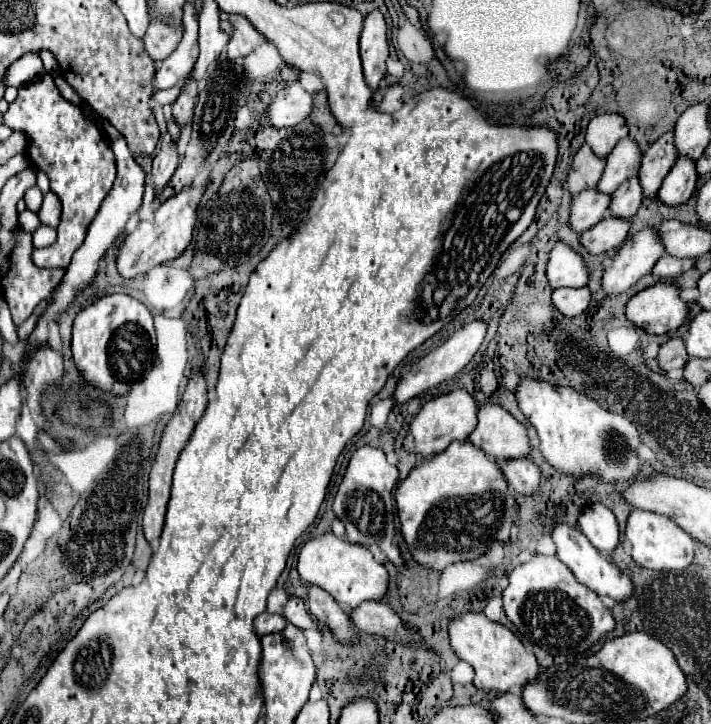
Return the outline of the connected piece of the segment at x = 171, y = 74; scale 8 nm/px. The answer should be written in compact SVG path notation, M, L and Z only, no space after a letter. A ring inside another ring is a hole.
M184 3L182 7L182 25L184 25L184 37L176 51L166 57L158 65L158 73L154 75L154 87L156 89L170 89L188 73L192 71L196 59L198 59L198 13L194 3Z

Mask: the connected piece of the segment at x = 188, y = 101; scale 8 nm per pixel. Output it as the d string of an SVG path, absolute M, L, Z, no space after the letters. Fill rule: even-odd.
M188 79L188 81L186 81L186 85L184 85L182 95L180 95L180 97L178 97L178 101L172 105L174 121L178 123L178 127L180 127L182 131L190 131L190 127L192 127L192 115L194 115L196 95L198 95L196 81Z

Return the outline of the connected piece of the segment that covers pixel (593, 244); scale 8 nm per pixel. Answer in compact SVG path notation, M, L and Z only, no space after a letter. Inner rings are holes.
M606 215L598 225L594 225L588 231L584 231L580 235L580 241L594 255L608 253L608 251L620 247L626 241L630 225L632 225L630 219Z

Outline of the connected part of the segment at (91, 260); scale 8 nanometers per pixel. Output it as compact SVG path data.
M104 122L103 130L106 131L108 139L110 139L110 147L116 155L116 167L118 167L118 175L116 175L116 181L114 181L114 187L110 189L110 193L106 195L106 199L102 201L96 217L92 219L90 227L88 227L88 233L86 233L86 239L82 243L82 247L74 253L74 259L70 261L62 281L58 283L58 287L52 291L52 297L48 299L48 305L44 307L42 315L38 317L38 323L32 331L32 335L28 337L26 341L26 351L24 351L24 357L30 359L32 353L36 353L36 349L40 349L42 345L48 343L48 325L50 323L56 323L60 319L60 315L74 303L74 299L78 297L78 293L82 293L84 289L88 289L96 275L98 275L98 267L100 267L100 261L104 259L104 255L108 253L108 249L118 241L118 237L124 233L126 229L126 223L128 219L140 209L140 203L142 203L142 193L144 193L144 183L146 183L146 173L142 167L134 165L134 157L130 153L126 140L112 125L108 122Z

